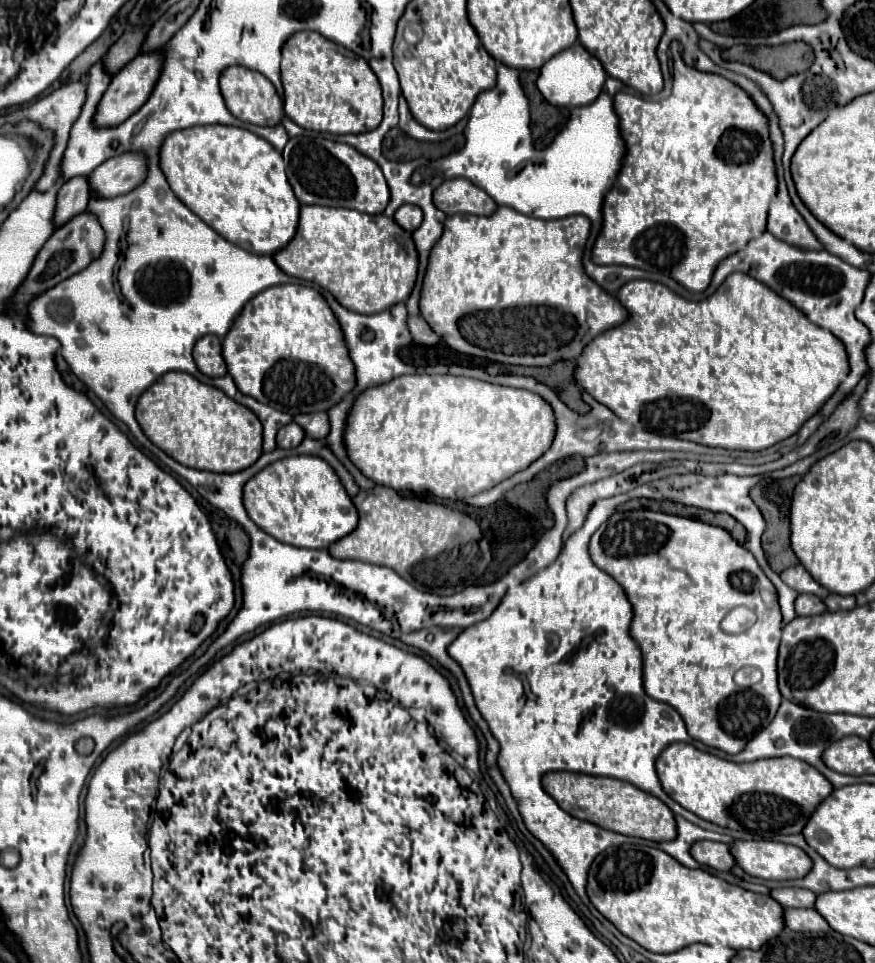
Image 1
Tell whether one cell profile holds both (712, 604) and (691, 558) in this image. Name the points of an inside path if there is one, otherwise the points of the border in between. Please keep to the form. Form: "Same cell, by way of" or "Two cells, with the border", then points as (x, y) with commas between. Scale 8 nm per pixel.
Same cell, by way of (715, 598), (702, 586), (691, 571)

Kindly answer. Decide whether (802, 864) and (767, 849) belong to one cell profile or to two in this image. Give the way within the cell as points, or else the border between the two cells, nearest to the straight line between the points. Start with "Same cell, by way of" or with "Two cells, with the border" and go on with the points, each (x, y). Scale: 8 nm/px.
Same cell, by way of (791, 866), (778, 856)

